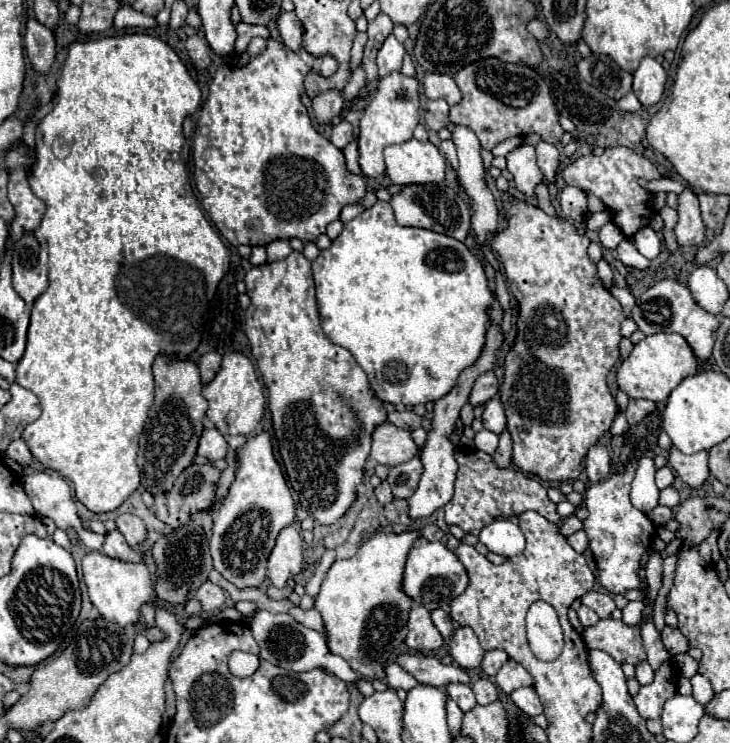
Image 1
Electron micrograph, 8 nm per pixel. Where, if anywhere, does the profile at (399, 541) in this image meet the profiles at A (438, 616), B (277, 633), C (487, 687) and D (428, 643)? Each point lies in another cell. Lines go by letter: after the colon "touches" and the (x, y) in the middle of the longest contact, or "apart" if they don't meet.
A: apart
B: touches (340, 656)
C: apart
D: touches (406, 624)

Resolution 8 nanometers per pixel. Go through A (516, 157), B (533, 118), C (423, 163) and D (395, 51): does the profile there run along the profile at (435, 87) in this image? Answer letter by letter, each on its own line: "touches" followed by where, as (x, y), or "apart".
A: apart
B: touches (460, 92)
C: apart
D: apart

